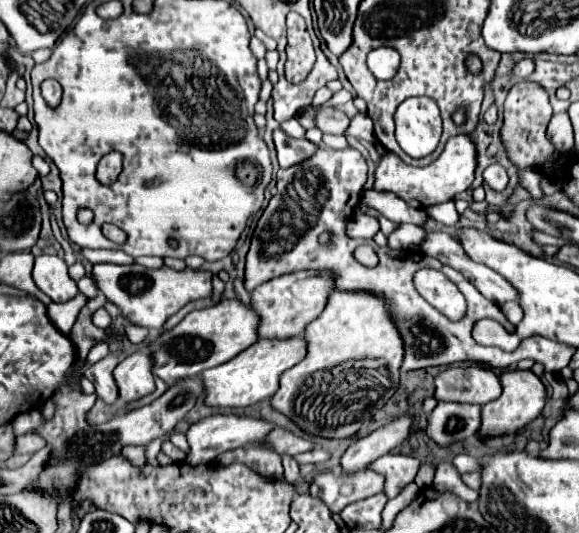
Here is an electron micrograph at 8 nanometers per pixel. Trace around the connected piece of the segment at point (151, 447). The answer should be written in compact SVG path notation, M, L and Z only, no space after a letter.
M159 438L153 440L150 444L146 447L146 463L150 465L154 465L155 467L159 465L157 461L157 455L161 450L161 446L164 439Z

